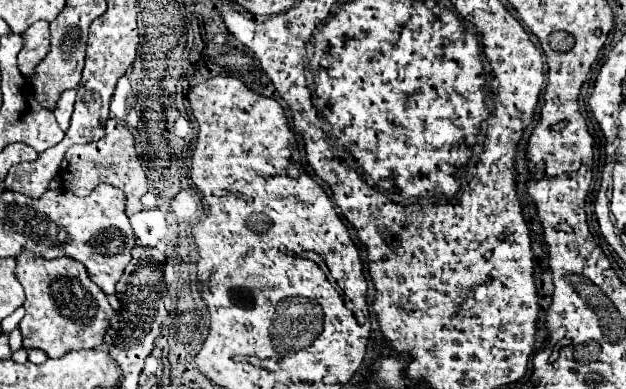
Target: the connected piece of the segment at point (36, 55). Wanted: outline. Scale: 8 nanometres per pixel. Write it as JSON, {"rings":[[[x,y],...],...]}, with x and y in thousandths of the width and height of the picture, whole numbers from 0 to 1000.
{"rings":[[[58,57],[38,82],[38,123],[32,129],[29,144],[29,175],[38,195],[51,190],[58,165],[70,154],[80,113],[80,82],[77,82],[77,57]]]}

